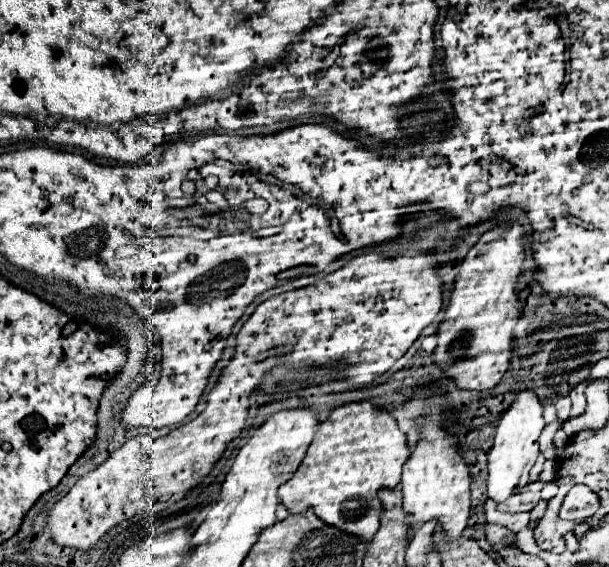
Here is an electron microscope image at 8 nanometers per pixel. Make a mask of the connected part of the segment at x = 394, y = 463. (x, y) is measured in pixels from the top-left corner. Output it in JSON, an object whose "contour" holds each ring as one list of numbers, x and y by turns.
{"contour":[[367,400,337,406,329,418,319,424,293,478,279,486,279,498,291,514,305,512,307,506,313,506,323,522,335,524,353,536,363,536,363,540,371,540,383,512,377,490,395,488,399,484,407,454,405,434,385,408,377,408]]}

